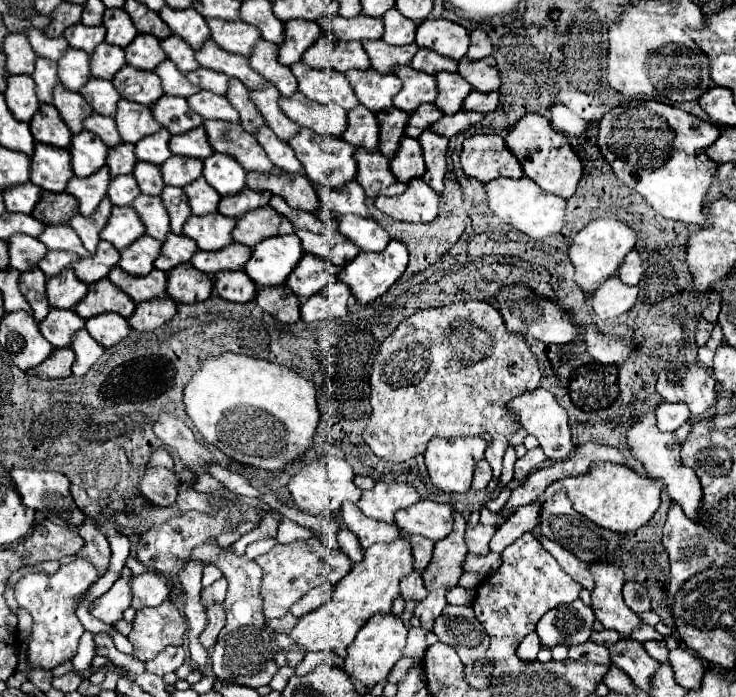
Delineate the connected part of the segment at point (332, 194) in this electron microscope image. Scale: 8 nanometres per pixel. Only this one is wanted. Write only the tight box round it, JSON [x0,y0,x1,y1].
[320,180,370,216]

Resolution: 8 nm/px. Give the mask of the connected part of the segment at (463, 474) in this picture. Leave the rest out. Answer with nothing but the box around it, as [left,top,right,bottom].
[424,436,486,492]

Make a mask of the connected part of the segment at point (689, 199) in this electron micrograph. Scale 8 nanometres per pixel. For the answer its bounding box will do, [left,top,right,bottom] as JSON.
[598,98,720,226]

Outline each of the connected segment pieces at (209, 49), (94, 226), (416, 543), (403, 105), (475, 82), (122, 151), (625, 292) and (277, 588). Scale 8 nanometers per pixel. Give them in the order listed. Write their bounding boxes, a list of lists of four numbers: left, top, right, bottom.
[[196,40,266,90],[70,198,112,254],[412,536,434,574],[394,66,438,114],[458,56,500,92],[108,144,138,176],[592,276,638,320],[256,538,352,618]]

